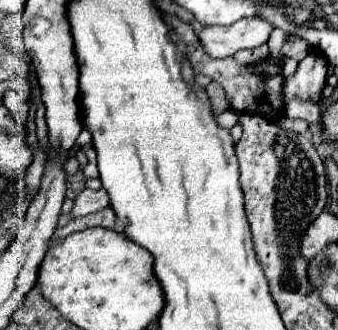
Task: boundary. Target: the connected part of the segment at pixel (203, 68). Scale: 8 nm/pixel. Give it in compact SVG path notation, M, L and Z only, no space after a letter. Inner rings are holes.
M166 17L166 23L170 27L174 27L174 31L178 33L178 37L184 41L186 45L186 53L188 53L188 59L194 67L196 73L202 73L202 75L208 75L210 79L218 81L224 91L226 91L226 97L228 97L228 105L232 111L236 113L258 113L270 121L278 121L280 127L284 129L292 129L294 133L308 133L308 123L302 121L302 119L288 119L284 117L284 101L282 101L282 87L284 82L283 65L286 59L296 59L296 61L302 61L308 53L310 53L310 45L300 39L300 37L288 37L284 47L282 47L282 59L264 59L262 63L256 63L256 65L242 65L238 63L234 57L226 57L226 59L212 59L210 55L206 55L204 47L200 45L200 41L196 39L196 33L192 31L192 27L184 21L180 21L178 17Z

